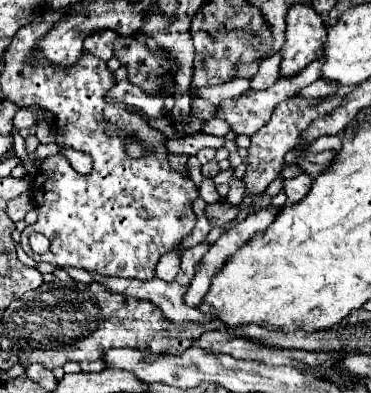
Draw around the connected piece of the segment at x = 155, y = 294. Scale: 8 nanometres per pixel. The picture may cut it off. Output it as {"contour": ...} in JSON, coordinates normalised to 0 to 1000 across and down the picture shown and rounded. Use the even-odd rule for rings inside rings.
{"contour":[[[240,692],[240,697],[261,723],[288,728],[288,738],[305,748],[321,743],[332,753],[364,753],[364,758],[412,768],[445,794],[445,804],[456,804],[456,814],[477,824],[542,819],[542,789],[499,779],[493,748],[504,733],[477,718],[439,718],[429,707],[380,718],[380,712],[342,712],[342,707],[310,707],[310,702],[272,702],[267,692]]]}

